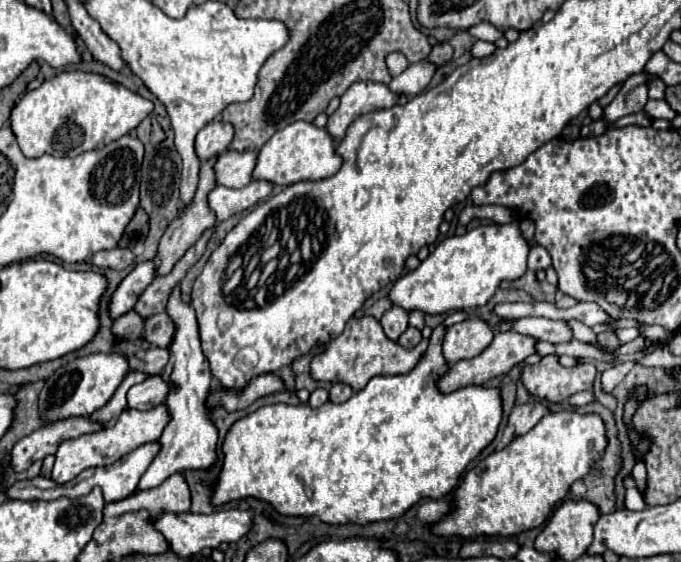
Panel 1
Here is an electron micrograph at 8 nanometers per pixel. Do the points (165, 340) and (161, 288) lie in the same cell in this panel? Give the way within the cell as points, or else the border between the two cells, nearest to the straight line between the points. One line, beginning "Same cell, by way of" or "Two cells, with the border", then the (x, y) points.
Two cells, with the border (145, 319), (150, 318), (155, 314), (166, 312)

